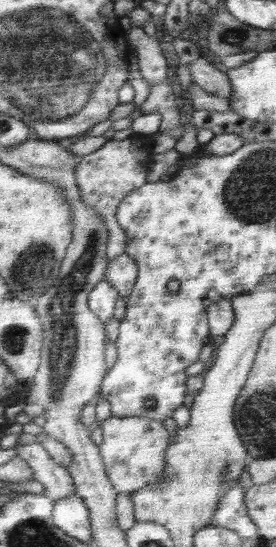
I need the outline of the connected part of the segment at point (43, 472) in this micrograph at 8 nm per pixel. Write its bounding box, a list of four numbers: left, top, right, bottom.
[17,439,77,503]

